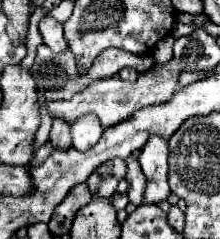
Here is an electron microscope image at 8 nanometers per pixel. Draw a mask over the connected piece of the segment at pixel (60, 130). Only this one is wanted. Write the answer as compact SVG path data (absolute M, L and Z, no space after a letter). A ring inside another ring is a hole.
M55 120L53 122L53 128L51 128L51 134L49 134L49 140L53 144L53 150L69 150L71 148L71 136L69 136L69 124L67 122L61 122L61 120Z

